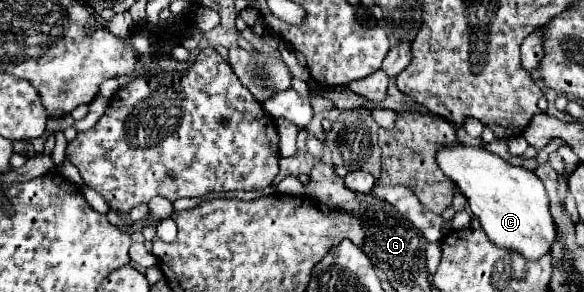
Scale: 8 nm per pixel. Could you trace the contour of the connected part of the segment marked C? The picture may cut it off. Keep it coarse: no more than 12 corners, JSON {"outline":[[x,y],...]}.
{"outline":[[485,147],[437,165],[493,243],[535,261],[555,223],[533,171]]}

